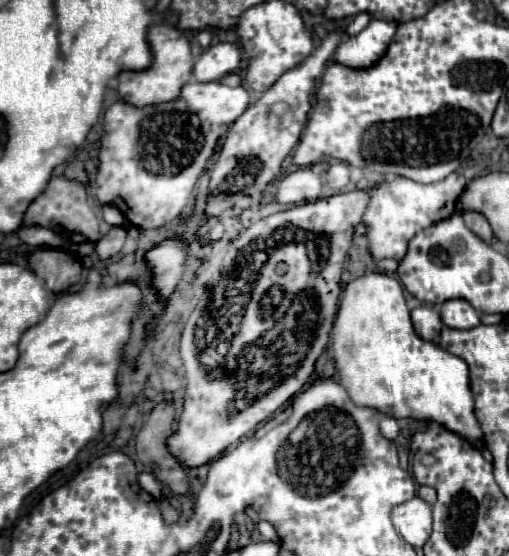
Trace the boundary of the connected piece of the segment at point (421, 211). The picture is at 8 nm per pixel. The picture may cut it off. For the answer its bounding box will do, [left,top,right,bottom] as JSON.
[363,172,467,248]

